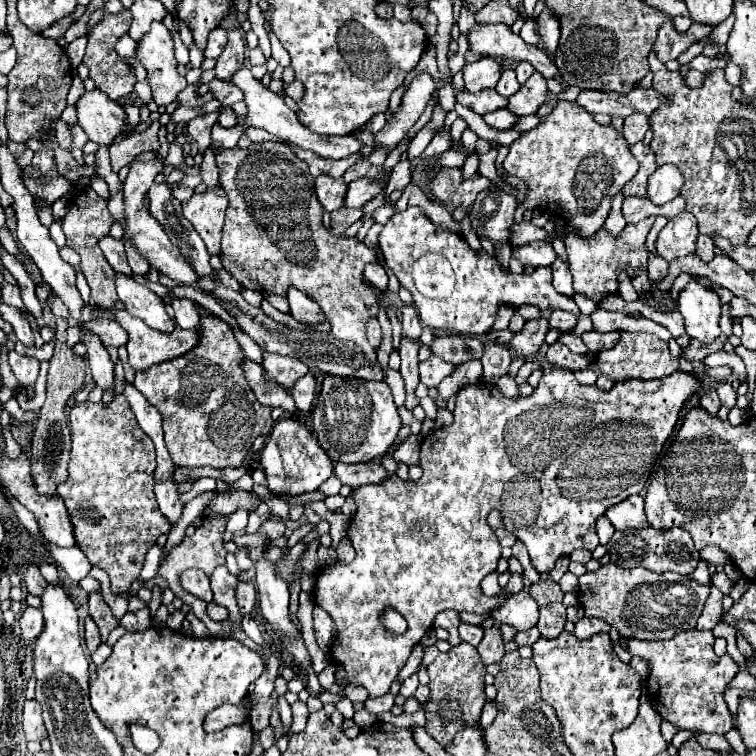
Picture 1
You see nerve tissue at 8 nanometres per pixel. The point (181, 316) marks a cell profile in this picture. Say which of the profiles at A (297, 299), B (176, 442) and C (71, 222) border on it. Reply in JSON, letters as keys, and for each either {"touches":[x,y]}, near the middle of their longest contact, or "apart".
{"A":"apart","B":{"touches":[200,314]},"C":"apart"}

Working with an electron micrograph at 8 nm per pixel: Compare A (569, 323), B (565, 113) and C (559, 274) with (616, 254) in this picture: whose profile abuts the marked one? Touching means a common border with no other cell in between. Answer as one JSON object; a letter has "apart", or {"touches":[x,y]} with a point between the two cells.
{"A":"apart","B":{"touches":[589,235]},"C":{"touches":[571,277]}}

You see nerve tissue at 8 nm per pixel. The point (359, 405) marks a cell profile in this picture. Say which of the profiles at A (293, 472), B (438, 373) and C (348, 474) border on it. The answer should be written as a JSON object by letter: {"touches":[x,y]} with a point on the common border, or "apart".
{"A":{"touches":[320,445]},"B":"apart","C":{"touches":[353,463]}}

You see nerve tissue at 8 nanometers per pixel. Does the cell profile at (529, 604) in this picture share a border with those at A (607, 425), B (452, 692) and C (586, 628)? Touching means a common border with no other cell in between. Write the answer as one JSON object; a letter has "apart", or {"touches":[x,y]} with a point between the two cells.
{"A":{"touches":[500,605]},"B":"apart","C":"apart"}

